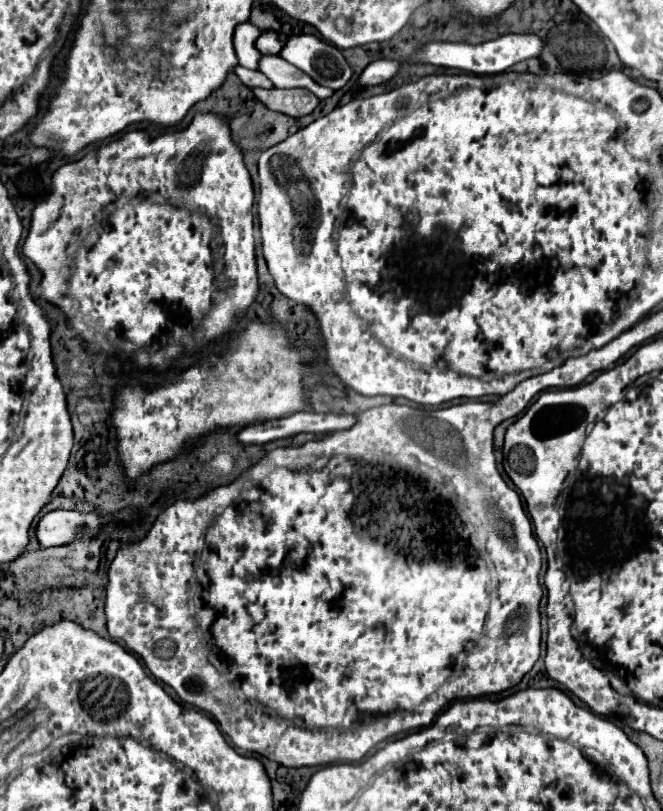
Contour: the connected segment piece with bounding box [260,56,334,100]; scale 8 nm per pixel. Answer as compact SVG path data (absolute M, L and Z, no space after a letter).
M262 56L260 72L266 74L276 88L304 88L304 90L310 90L312 94L316 94L320 100L330 98L334 94L334 90L320 86L308 74L304 74L296 66L288 64L280 56Z

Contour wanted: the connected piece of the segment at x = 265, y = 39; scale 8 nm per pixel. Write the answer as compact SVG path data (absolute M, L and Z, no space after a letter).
M262 32L260 40L256 42L256 48L262 54L280 54L280 50L284 48L286 42L288 42L286 34L280 34L280 32Z

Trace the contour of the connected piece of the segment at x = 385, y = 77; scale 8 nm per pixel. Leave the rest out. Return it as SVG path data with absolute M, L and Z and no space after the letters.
M376 60L372 64L366 66L366 70L360 74L358 82L360 86L378 86L378 84L384 84L388 82L396 72L398 72L400 64L394 62L394 60Z

